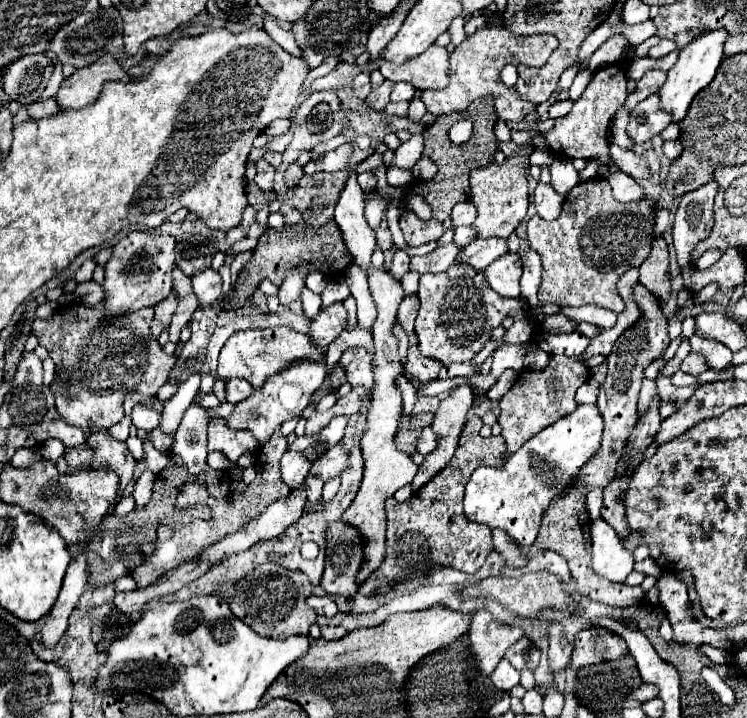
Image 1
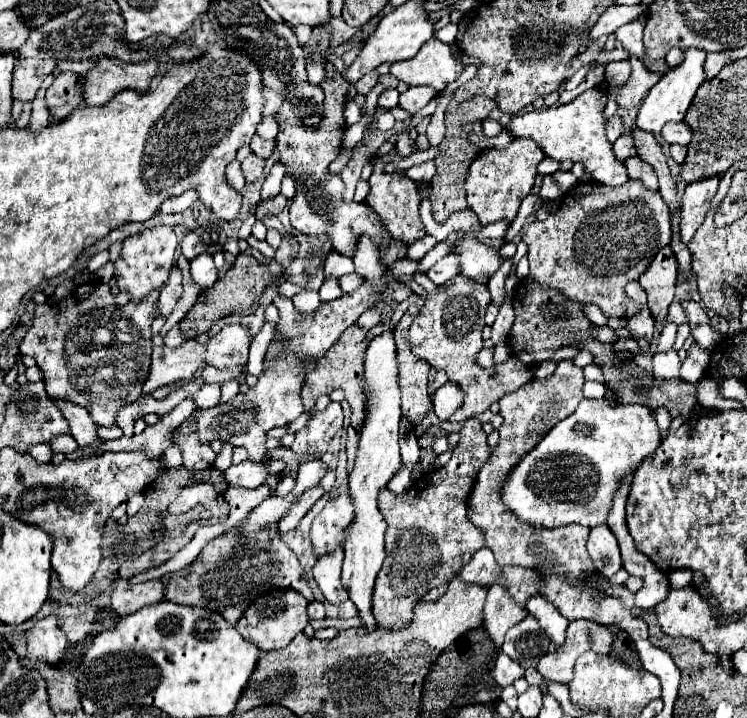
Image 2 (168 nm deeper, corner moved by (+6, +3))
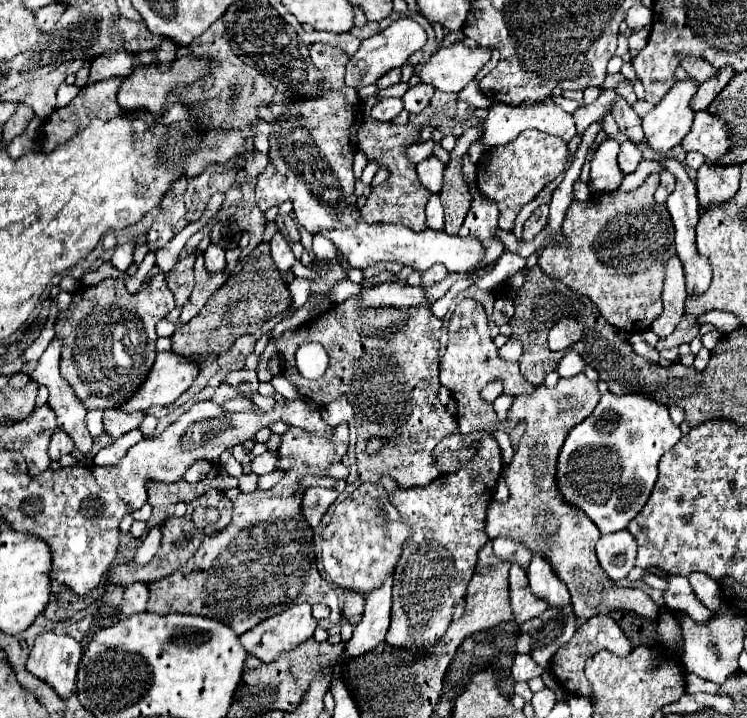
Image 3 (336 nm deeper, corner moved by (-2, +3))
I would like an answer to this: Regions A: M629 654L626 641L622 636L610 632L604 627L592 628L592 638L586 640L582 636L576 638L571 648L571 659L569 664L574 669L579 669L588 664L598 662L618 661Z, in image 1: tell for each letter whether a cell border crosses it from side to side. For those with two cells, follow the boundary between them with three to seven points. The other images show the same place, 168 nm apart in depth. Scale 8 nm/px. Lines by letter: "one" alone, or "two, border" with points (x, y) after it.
A: one

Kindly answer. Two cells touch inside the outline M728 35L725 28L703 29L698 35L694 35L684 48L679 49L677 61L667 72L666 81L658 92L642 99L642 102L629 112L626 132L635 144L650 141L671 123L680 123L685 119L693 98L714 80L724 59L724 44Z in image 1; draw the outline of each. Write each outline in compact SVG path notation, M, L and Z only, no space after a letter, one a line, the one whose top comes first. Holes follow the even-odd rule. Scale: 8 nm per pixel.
M725 28L703 29L698 35L694 35L684 48L679 49L676 63L667 72L666 81L657 92L662 110L672 116L673 123L680 123L685 119L693 98L703 88L709 87L714 80L718 67L724 59L724 44L728 35L729 32Z
M658 93L651 94L629 112L629 120L626 127L628 136L635 144L650 141L673 123L672 116L662 110Z

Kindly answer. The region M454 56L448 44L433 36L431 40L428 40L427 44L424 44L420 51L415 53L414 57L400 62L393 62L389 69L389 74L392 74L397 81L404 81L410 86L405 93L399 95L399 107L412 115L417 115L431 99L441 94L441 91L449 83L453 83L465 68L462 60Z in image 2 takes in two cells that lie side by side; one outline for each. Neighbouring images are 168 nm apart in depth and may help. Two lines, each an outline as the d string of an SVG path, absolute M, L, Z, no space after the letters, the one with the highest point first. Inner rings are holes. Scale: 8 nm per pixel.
M433 36L414 57L393 62L389 74L408 86L432 87L439 95L464 71L464 63L454 56L448 44Z
M410 86L405 93L399 95L399 107L412 115L417 115L434 97L437 97L437 93L432 87Z

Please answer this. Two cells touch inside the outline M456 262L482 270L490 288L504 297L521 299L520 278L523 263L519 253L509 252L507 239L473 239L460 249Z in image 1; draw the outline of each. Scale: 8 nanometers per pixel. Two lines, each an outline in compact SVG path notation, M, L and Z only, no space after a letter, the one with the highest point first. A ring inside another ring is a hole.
M491 237L485 239L473 239L465 248L460 249L456 262L464 262L476 270L485 270L489 264L505 256L509 252L507 239Z
M507 252L505 256L489 264L483 274L490 288L504 297L521 299L520 278L523 263L519 253Z

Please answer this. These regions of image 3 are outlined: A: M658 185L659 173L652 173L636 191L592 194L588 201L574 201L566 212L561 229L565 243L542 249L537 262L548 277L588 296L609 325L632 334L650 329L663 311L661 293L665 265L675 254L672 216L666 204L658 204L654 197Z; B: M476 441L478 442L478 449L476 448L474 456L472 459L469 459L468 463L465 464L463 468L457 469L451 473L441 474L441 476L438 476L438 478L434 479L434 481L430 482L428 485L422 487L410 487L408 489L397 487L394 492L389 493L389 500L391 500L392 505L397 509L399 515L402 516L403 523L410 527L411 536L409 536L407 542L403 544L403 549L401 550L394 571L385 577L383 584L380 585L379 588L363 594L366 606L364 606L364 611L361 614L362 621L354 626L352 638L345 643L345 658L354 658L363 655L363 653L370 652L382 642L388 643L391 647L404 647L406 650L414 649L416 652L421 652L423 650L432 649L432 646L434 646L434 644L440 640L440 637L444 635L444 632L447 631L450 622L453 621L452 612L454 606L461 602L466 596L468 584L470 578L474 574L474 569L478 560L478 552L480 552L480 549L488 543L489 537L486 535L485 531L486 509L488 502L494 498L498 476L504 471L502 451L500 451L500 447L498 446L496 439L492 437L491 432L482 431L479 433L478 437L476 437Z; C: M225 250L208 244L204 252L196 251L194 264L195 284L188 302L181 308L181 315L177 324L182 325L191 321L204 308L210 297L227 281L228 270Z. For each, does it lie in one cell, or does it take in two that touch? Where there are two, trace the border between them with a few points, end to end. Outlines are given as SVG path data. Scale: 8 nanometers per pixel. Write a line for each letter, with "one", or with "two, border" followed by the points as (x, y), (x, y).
A: one
B: two, border (392, 573), (390, 622), (384, 637), (385, 641)
C: two, border (203, 252), (204, 267), (209, 272), (227, 272)

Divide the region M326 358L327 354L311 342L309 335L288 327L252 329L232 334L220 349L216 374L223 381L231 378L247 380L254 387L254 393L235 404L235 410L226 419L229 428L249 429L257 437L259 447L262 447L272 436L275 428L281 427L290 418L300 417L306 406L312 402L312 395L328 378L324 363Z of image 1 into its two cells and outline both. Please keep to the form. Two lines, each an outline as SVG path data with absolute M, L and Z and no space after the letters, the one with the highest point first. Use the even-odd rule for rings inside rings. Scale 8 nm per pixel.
M288 327L252 329L235 332L226 340L220 349L216 374L223 381L231 378L247 380L254 387L254 391L258 391L272 376L285 371L285 368L294 363L319 363L326 361L326 358L327 354L313 344L307 334Z
M324 362L294 363L285 368L285 371L272 376L264 383L261 390L254 391L249 398L235 404L235 410L226 419L226 423L229 424L229 428L249 429L257 437L259 447L262 447L272 436L275 428L281 427L290 418L300 417L303 414L303 410L312 402L312 395L322 387L327 378Z

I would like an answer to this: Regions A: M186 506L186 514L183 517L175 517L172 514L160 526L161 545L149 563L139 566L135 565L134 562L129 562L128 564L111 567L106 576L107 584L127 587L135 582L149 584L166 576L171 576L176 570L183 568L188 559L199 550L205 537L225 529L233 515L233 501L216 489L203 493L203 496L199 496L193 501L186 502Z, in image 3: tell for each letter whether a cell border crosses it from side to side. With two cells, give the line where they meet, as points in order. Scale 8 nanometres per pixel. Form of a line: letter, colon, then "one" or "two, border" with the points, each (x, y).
A: one

